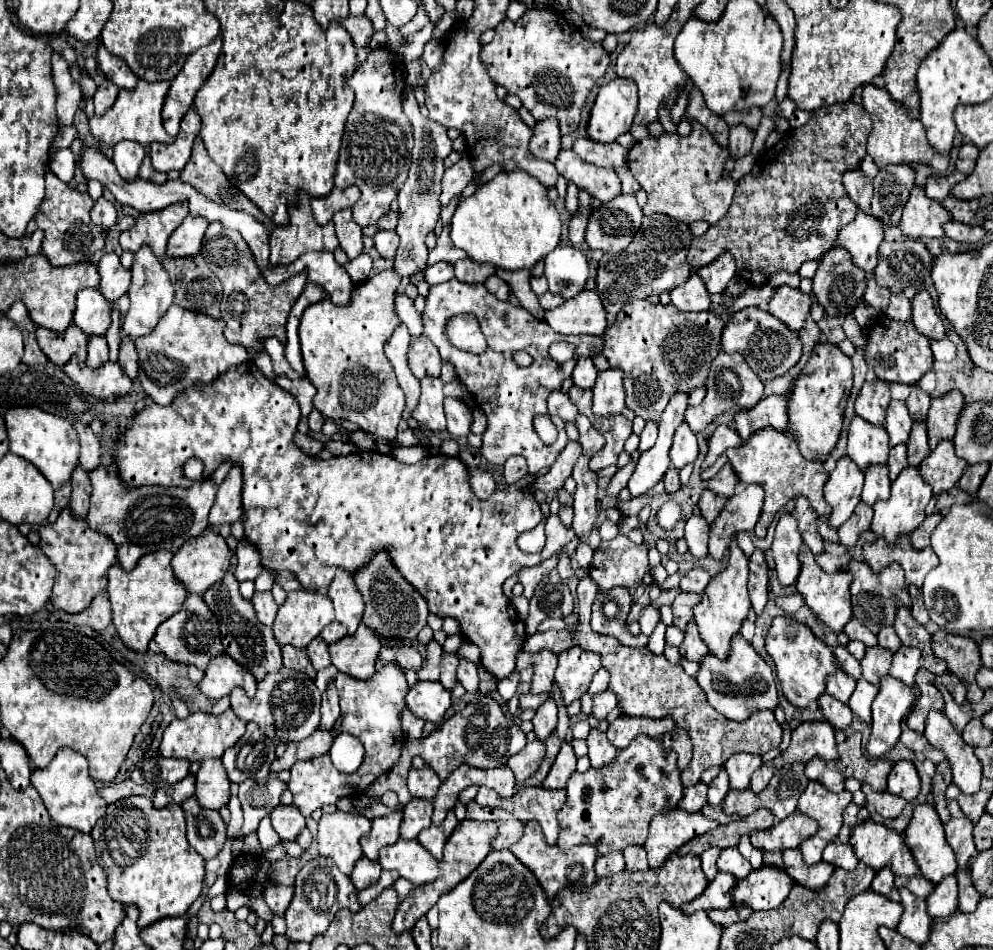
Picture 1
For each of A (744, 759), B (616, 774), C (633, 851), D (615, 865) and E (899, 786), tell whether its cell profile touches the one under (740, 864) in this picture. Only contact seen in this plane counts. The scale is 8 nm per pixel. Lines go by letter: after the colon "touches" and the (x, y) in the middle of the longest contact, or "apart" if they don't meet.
A: apart
B: apart
C: apart
D: apart
E: apart

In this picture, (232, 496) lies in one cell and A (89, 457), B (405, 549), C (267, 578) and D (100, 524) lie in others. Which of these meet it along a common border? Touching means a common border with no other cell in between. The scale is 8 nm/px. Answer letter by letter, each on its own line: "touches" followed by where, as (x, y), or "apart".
A: apart
B: touches (242, 485)
C: apart
D: touches (212, 504)

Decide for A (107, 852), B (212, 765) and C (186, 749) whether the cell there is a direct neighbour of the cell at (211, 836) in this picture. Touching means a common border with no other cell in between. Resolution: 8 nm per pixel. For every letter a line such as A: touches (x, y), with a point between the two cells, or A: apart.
A: touches (186, 834)
B: touches (204, 806)
C: apart

